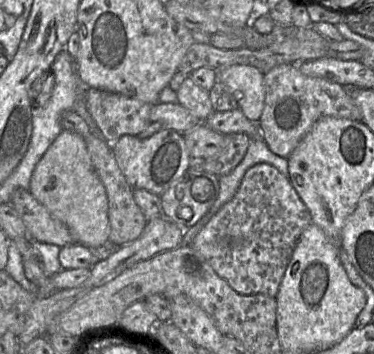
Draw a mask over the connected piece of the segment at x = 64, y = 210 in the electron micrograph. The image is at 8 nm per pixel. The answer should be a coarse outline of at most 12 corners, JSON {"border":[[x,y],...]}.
{"border":[[63,130],[30,192],[89,248],[109,240],[108,199],[84,138]]}

